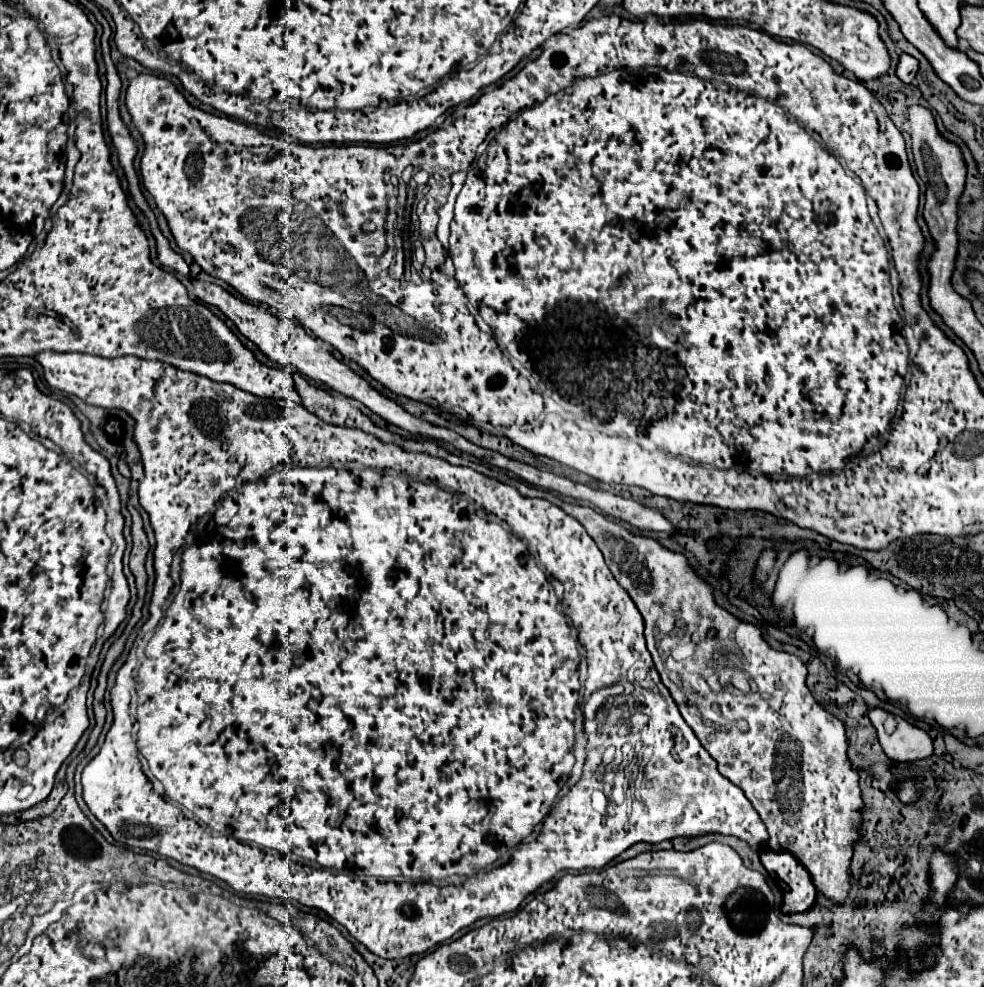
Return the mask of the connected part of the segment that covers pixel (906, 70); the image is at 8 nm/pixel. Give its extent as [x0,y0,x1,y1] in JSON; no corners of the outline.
[896,53,918,85]

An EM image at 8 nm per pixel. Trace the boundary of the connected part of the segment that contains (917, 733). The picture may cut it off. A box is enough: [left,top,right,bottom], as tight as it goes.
[870,709,932,763]

